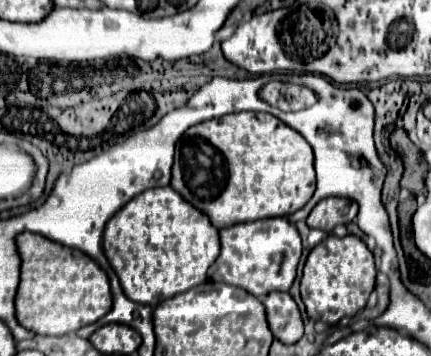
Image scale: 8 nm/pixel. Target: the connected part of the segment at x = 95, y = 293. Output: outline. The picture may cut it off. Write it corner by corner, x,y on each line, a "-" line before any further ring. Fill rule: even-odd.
34,232
18,234
16,248
20,254
16,318
26,330
42,336
64,336
94,324
110,312
112,294
108,276
90,256

